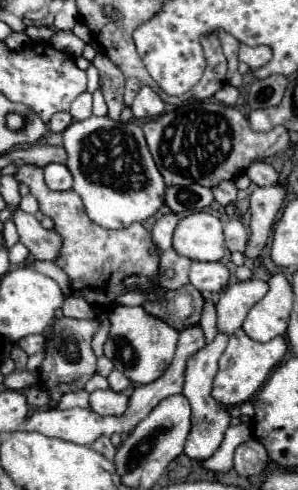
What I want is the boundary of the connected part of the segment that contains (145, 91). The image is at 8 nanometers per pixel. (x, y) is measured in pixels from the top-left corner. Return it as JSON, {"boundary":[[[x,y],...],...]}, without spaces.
{"boundary":[[[143,87],[131,105],[131,113],[135,119],[159,117],[163,109],[165,109],[165,103],[159,99],[159,95],[151,87]]]}

